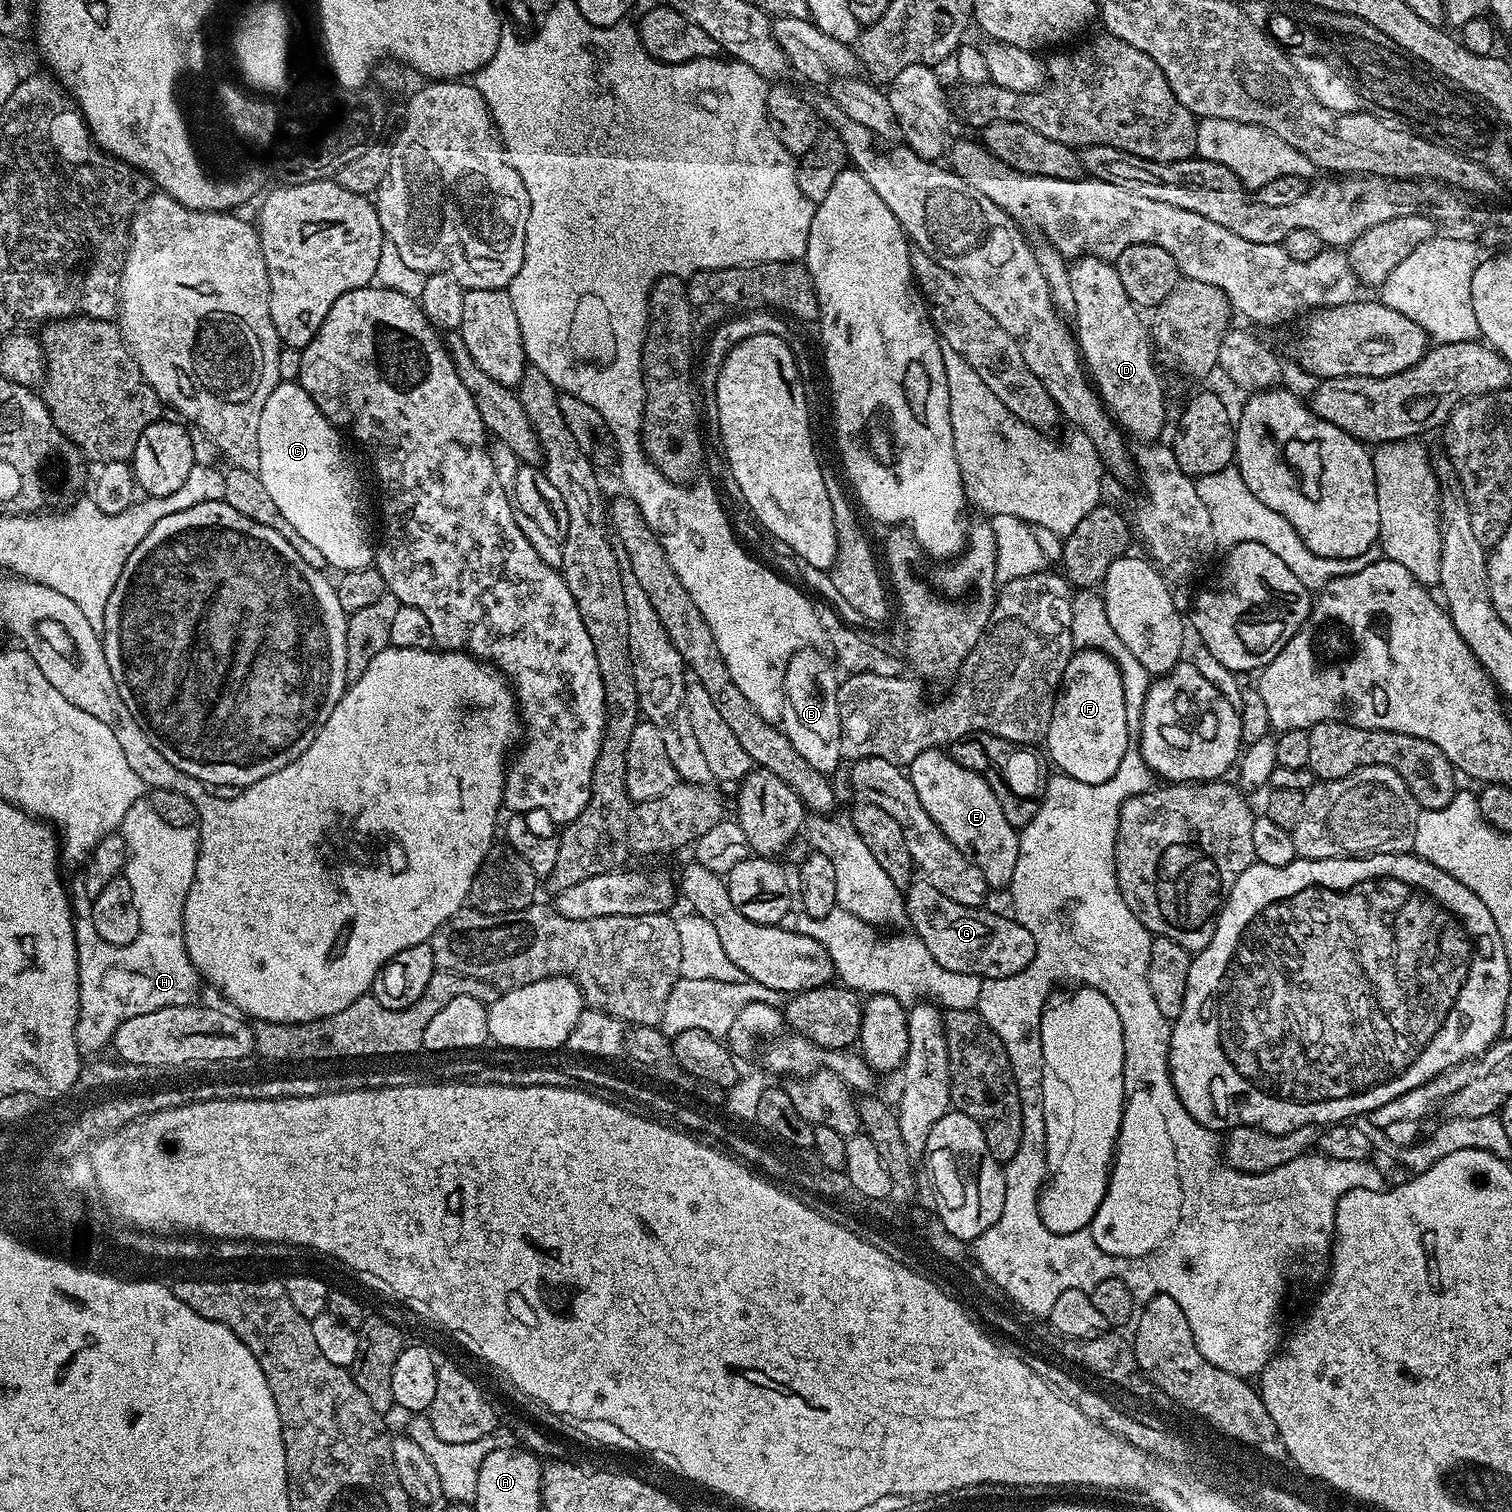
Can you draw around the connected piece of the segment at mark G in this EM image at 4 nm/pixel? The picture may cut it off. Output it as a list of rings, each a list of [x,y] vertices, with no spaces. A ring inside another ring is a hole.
[[[923,878],[908,885],[906,903],[911,931],[926,942],[926,950],[934,954],[934,962],[951,972],[997,980],[1024,972],[1036,954],[1036,943],[1030,930],[1023,928],[1014,918],[984,912],[983,907],[962,906],[946,898],[942,890],[934,890],[934,886]]]

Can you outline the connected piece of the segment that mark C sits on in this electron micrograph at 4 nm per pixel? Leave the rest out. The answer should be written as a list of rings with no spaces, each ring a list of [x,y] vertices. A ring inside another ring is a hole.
[[[298,382],[276,384],[270,398],[266,398],[266,406],[262,406],[262,418],[258,422],[258,475],[262,486],[266,486],[270,498],[274,498],[274,506],[282,510],[282,518],[320,551],[329,569],[340,568],[341,573],[367,568],[374,560],[374,540],[368,537],[368,528],[360,513],[360,476],[348,461],[343,439],[341,429],[324,417],[314,398],[310,398]]]

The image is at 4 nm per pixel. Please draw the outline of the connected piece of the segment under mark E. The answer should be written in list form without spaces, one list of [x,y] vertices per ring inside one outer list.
[[[928,748],[908,765],[911,785],[930,818],[934,819],[946,838],[972,864],[982,870],[985,885],[1007,889],[1018,862],[1020,836],[1002,813],[997,796],[984,776],[954,762],[943,749]]]

